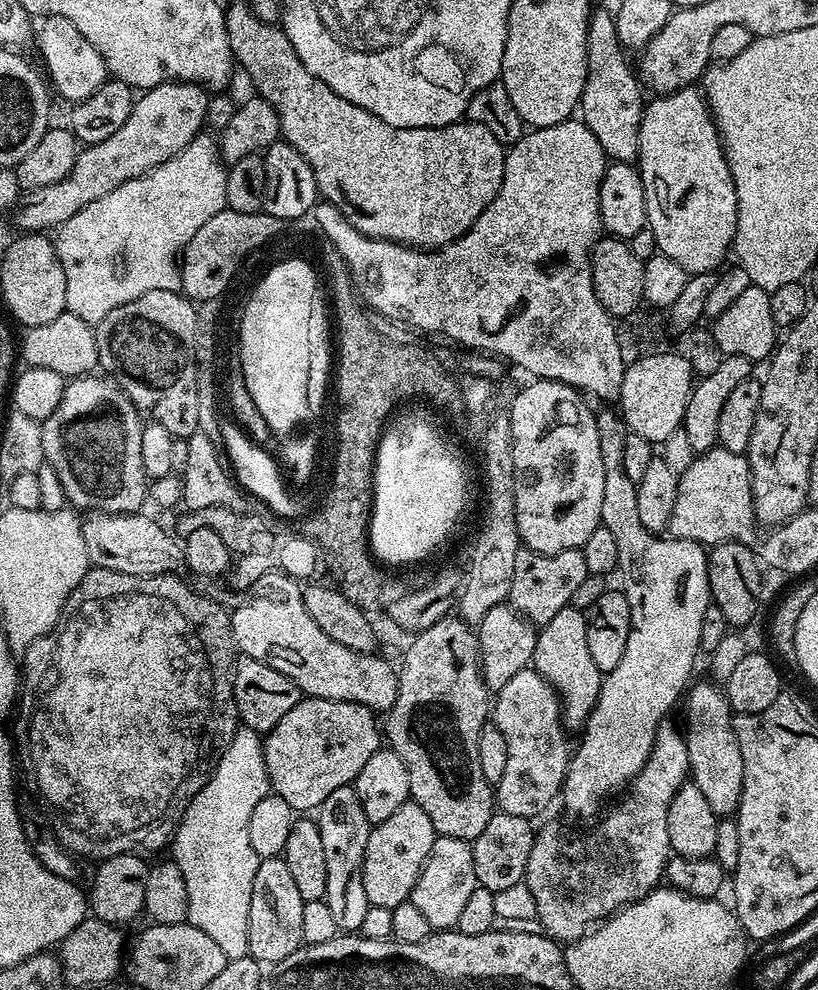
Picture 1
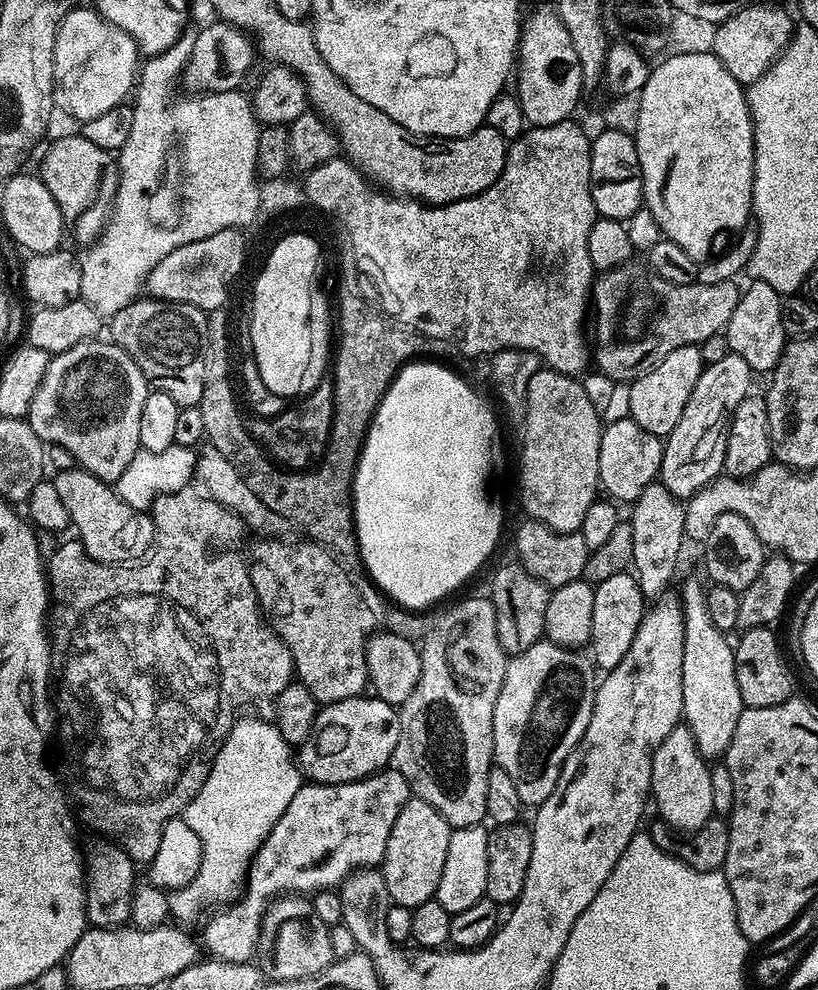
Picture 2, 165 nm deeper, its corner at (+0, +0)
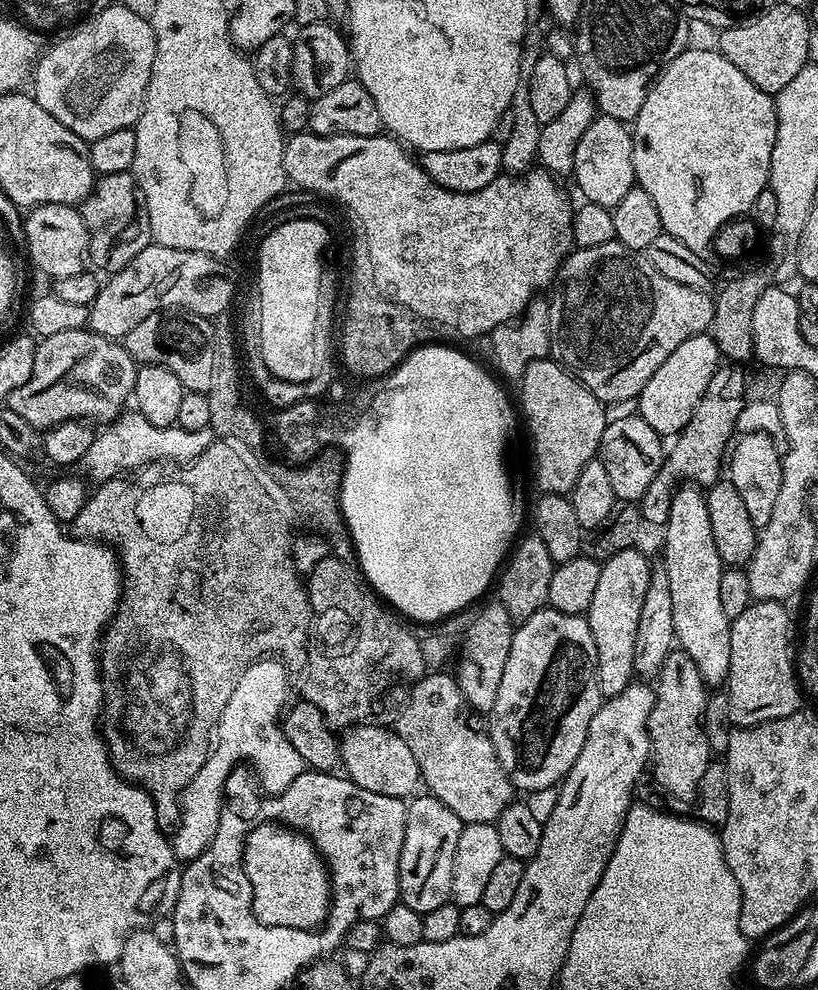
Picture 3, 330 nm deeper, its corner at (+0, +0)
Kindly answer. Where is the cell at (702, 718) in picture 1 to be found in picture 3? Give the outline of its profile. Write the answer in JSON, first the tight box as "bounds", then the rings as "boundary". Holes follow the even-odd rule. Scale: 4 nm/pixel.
{"bounds":[662,486,730,685],"boundary":[[[680,486],[673,491],[670,518],[662,526],[664,532],[663,567],[668,569],[670,598],[674,602],[674,630],[679,651],[690,654],[702,674],[705,684],[723,685],[730,670],[730,621],[722,614],[722,601],[718,599],[718,582],[722,582],[725,565],[721,563],[718,546],[714,546],[714,533],[710,531],[710,510],[705,493],[696,486]]]}

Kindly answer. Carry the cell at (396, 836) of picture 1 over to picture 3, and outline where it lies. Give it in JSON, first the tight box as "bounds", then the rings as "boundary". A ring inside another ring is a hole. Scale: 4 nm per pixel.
{"bounds":[398,795,462,914],"boundary":[[[417,795],[411,801],[413,804],[407,805],[406,834],[402,838],[402,854],[398,858],[399,903],[410,906],[410,910],[418,910],[421,914],[449,903],[454,878],[454,850],[458,850],[458,834],[462,827],[458,814],[454,814],[454,810],[450,810],[450,806],[442,803],[437,796],[423,795]]]}

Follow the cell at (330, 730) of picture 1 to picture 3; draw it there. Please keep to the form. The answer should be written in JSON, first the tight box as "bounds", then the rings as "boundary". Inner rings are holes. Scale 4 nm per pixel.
{"bounds":[339,722,422,797],"boundary":[[[380,722],[358,724],[339,737],[343,775],[362,786],[362,790],[370,790],[374,794],[411,797],[417,791],[415,788],[422,784],[418,762],[410,751],[410,746],[402,742],[399,734],[391,727],[383,728],[382,725]]]}

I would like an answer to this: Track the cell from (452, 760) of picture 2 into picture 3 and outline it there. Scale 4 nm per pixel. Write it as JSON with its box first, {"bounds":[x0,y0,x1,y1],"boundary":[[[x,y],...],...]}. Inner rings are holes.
{"bounds":[456,600,516,712],"boundary":[[[498,600],[486,605],[471,622],[464,638],[462,660],[456,673],[456,681],[463,694],[465,703],[484,712],[491,711],[497,697],[502,672],[509,658],[510,645],[516,626],[504,604]]]}

